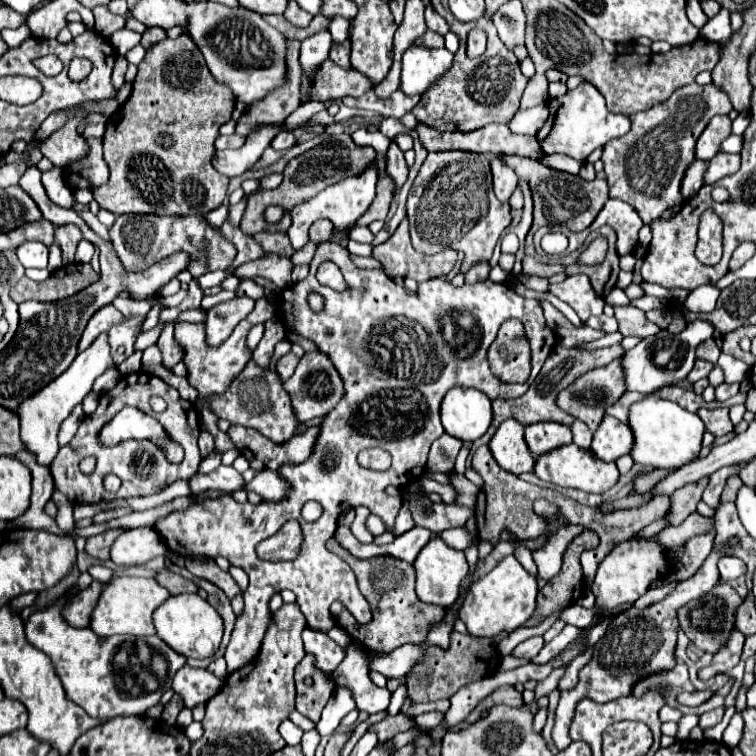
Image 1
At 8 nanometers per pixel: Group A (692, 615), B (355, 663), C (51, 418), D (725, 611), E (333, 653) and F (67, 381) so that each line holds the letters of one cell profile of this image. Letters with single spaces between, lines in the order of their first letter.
A D
B
C F
E

